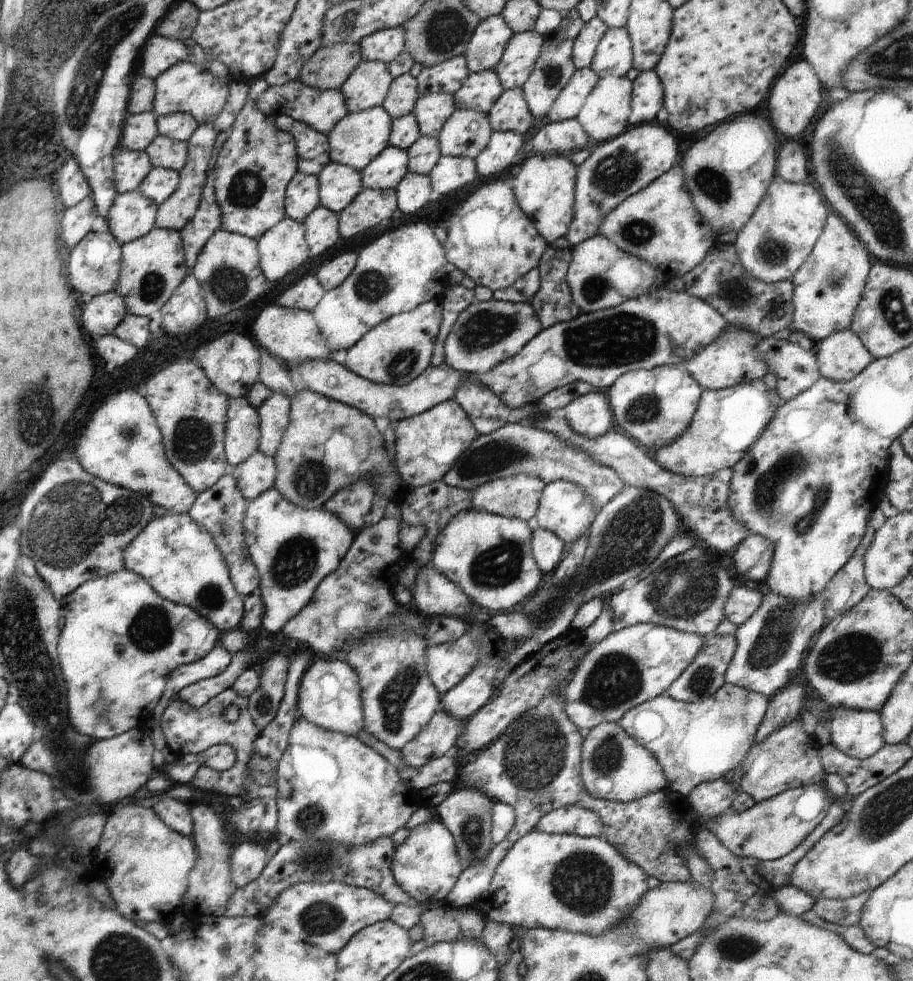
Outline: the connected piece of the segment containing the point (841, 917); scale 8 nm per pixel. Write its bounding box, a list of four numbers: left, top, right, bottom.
[812,890,873,927]

